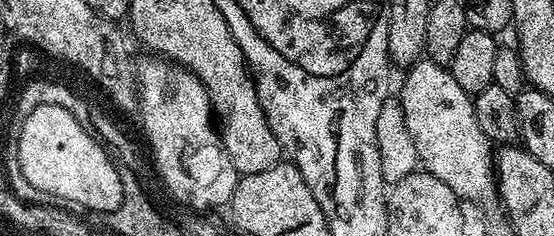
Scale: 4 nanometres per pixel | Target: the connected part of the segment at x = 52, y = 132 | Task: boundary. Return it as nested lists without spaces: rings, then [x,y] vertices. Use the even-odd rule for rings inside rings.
[[[56,104],[34,109],[18,127],[18,156],[26,181],[39,190],[49,191],[69,204],[81,204],[92,212],[107,214],[118,210],[124,197],[124,182],[112,162],[111,155],[100,156],[101,141],[86,134],[72,118]]]

